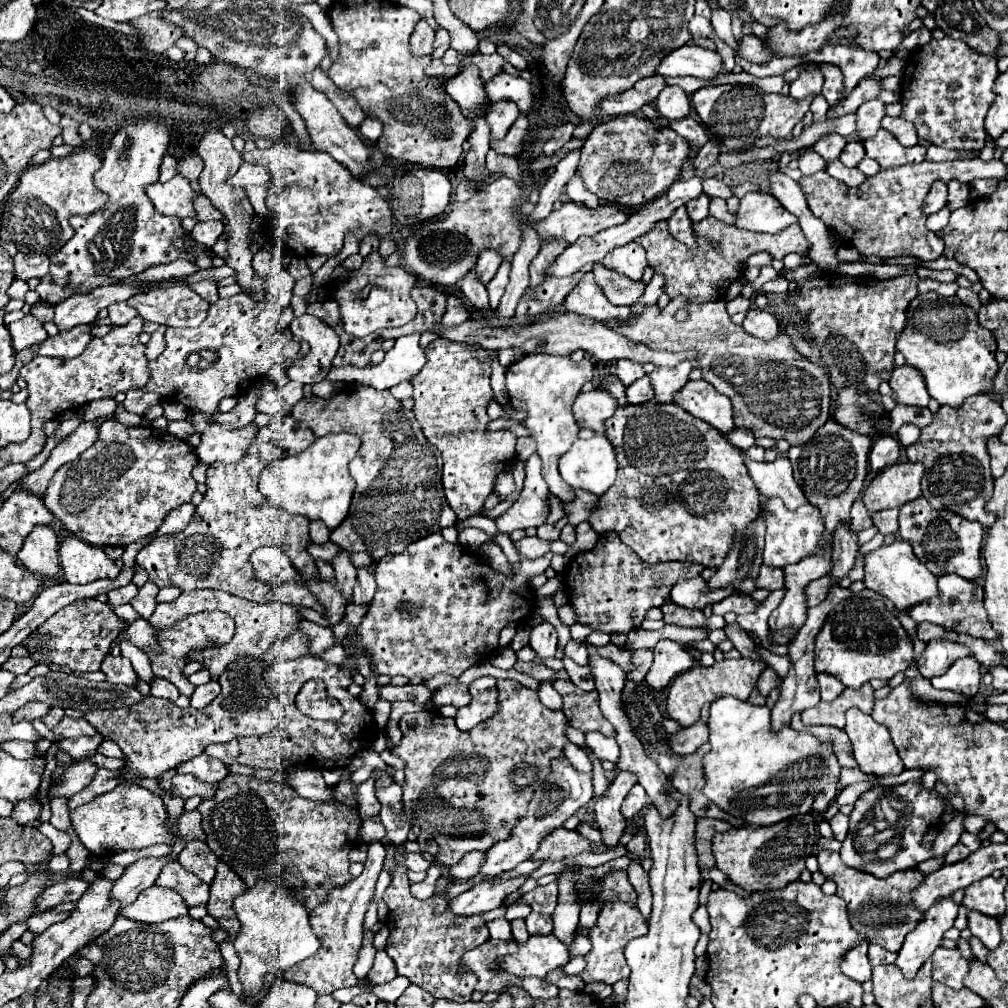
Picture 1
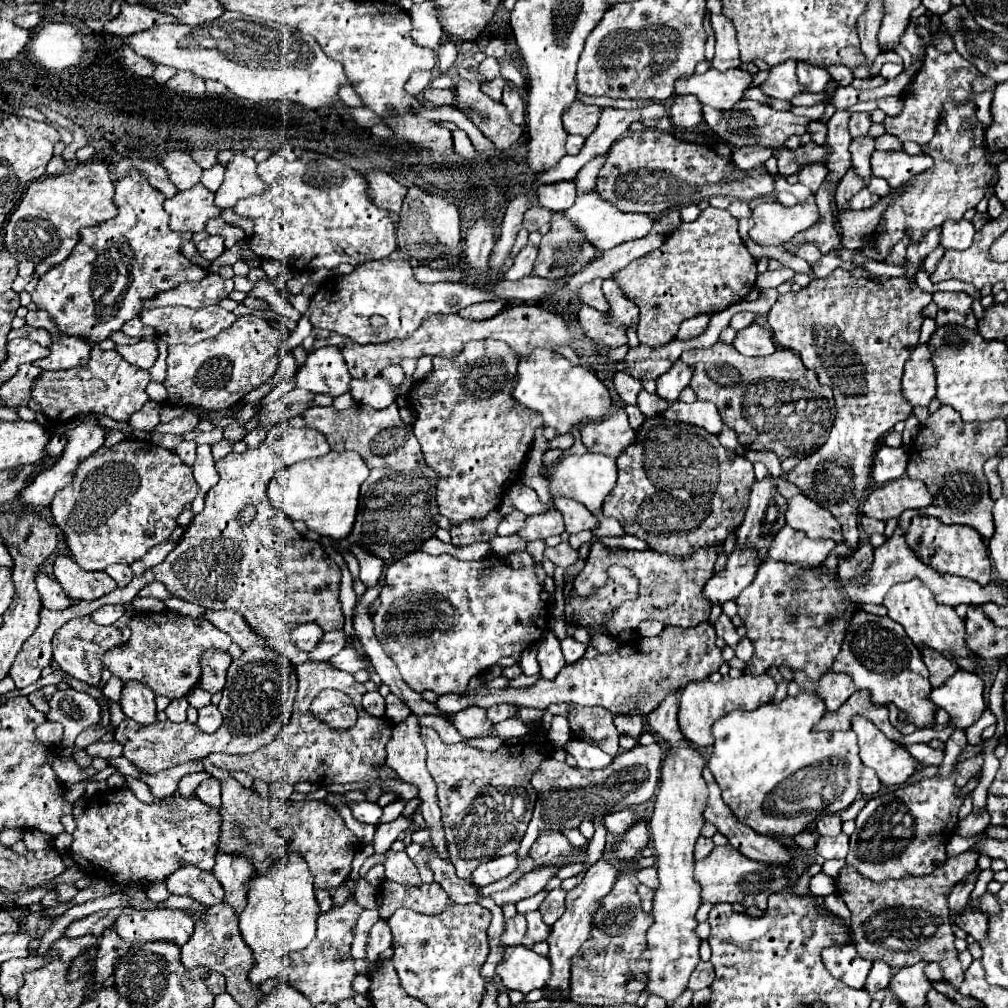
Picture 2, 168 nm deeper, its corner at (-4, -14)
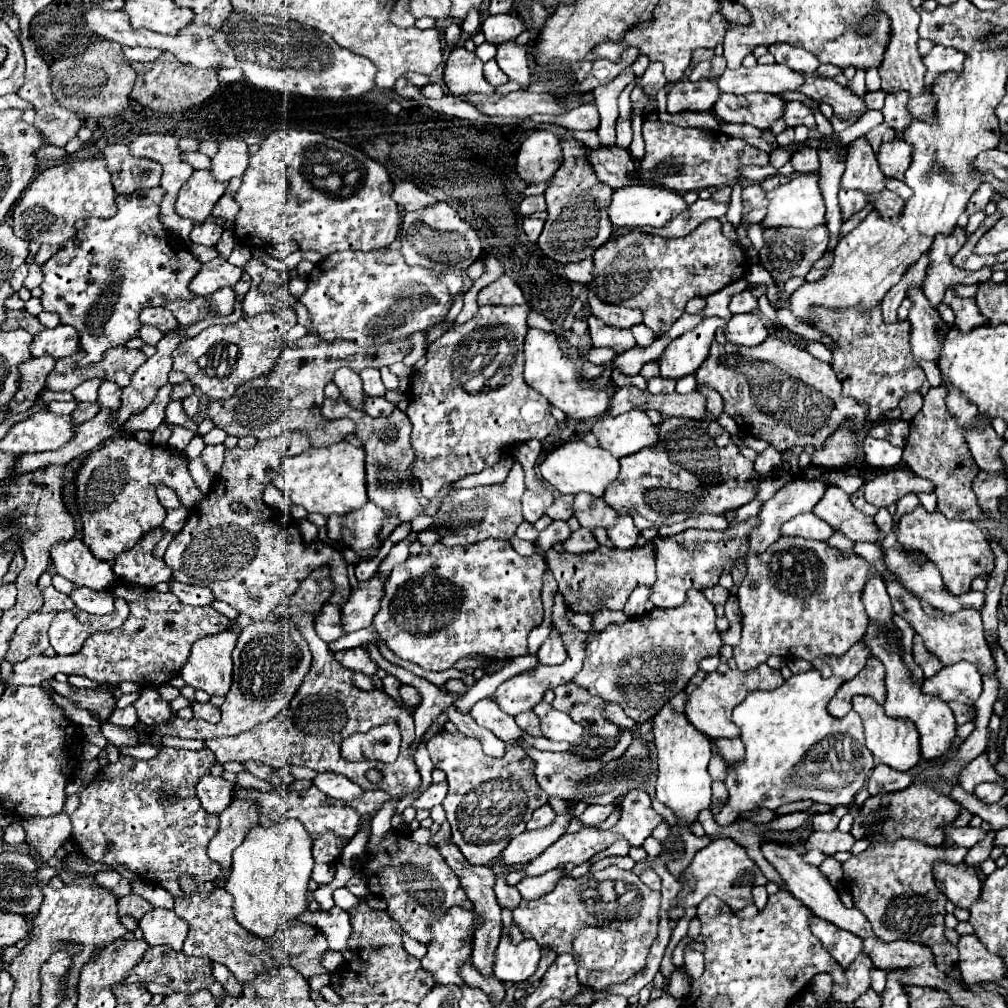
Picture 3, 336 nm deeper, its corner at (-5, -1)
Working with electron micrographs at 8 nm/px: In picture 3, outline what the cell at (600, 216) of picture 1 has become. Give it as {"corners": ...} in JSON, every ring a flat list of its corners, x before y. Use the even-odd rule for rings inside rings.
{"corners":[[633,185,633,187,621,187,613,191,609,217,613,227,663,227,667,221,677,217,679,213,687,211,687,203,681,193,675,193,671,189,663,187,647,187,647,185]]}

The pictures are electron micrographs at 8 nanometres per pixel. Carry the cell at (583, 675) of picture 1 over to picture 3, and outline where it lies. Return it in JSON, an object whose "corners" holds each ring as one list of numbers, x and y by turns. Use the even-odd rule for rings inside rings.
{"corners":[[621,727,619,740,617,745,615,746,615,749,612,749,611,751,606,751,602,755,602,761,604,763,607,763,613,759,618,759,619,757,621,757,628,746,631,744,632,740,633,736,630,733,629,729]]}

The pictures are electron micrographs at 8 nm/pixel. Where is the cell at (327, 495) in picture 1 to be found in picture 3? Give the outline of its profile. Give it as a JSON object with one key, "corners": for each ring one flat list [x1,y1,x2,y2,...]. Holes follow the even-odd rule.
{"corners":[[349,441,319,449,311,447,295,457,283,459,273,483,283,495,291,497,295,505,305,507,307,513,321,513,323,517,347,515,369,501,365,487,365,451]]}

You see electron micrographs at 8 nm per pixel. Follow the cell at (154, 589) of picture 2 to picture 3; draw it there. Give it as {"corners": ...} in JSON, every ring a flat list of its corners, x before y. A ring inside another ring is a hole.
{"corners":[[171,579,171,591,187,605,193,607,203,607,203,605,211,605,215,601,215,595,211,595,211,591,207,587,193,587,193,585,183,585,175,579]]}

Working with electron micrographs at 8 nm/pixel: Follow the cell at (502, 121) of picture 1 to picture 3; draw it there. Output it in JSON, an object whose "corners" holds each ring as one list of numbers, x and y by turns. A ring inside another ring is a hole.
{"corners":[[515,39,497,45,495,61,499,63,501,71,511,81,517,81,521,85,529,83,531,69,529,69,529,63,527,63,527,47,525,45,517,45]]}

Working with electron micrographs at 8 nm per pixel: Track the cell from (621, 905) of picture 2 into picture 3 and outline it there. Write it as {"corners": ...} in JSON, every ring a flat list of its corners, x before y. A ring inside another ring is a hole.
{"corners":[[611,865,601,871,589,871,579,879,563,873,551,893,535,901,521,901,513,911,513,919,521,925,525,937,535,939,539,947,573,951,583,975,581,985,603,989,643,971,649,947,657,937,659,901,661,893,651,891,633,871]]}

